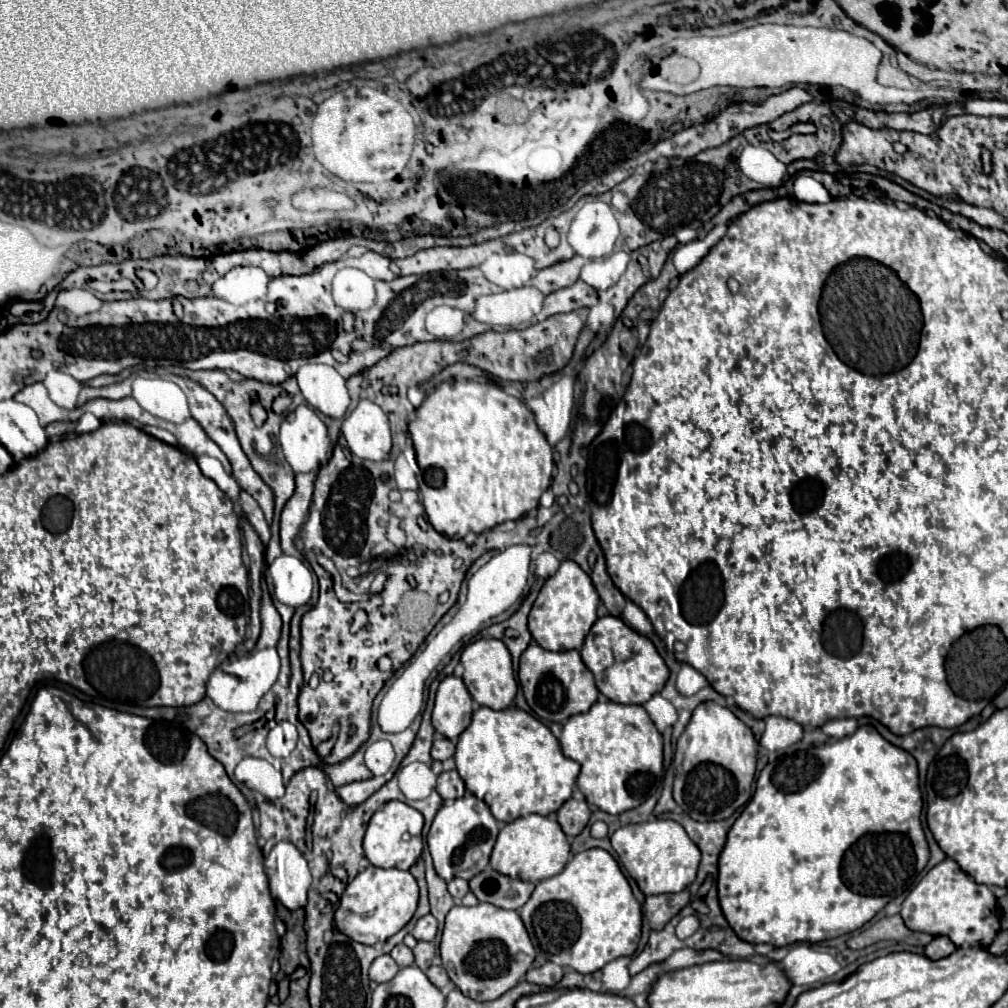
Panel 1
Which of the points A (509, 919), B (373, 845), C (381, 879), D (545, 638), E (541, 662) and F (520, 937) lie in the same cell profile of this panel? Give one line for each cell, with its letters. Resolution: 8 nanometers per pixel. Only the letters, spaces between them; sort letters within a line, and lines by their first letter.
A F
B
C
D
E

